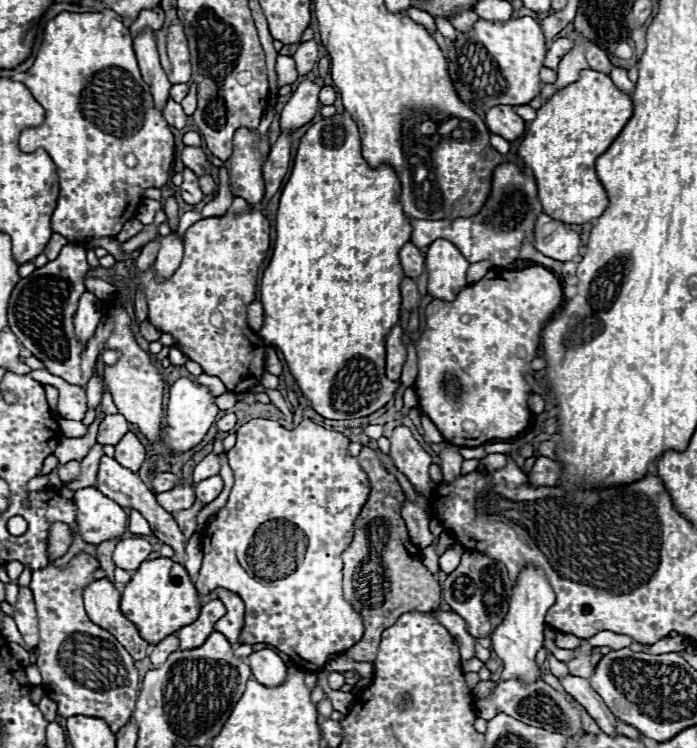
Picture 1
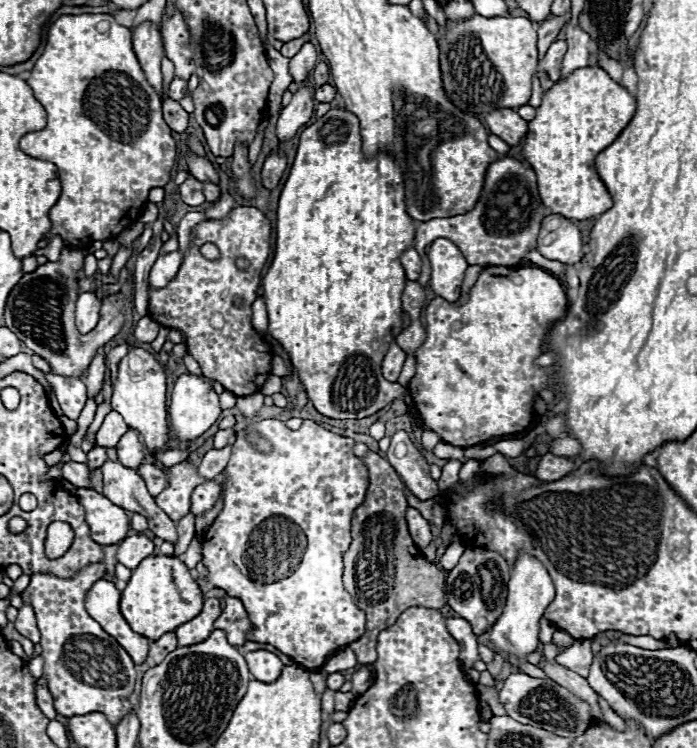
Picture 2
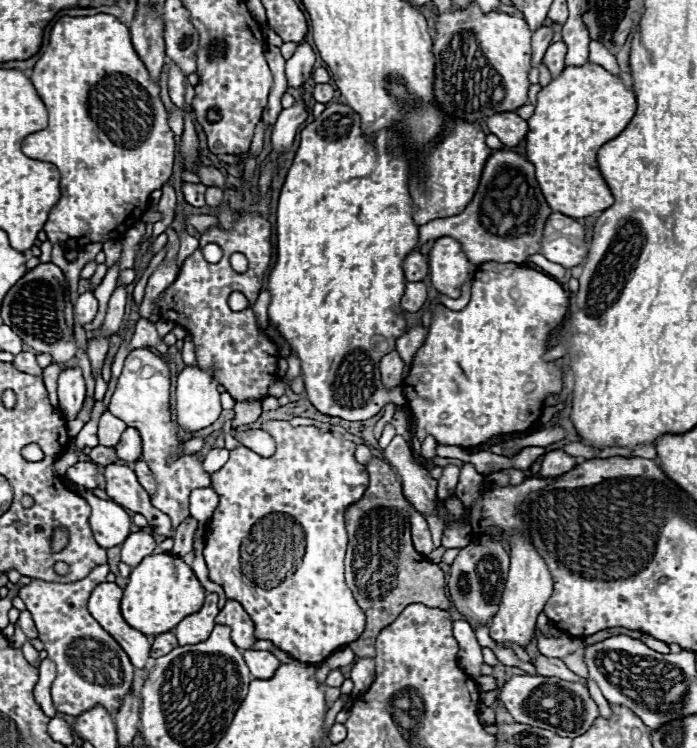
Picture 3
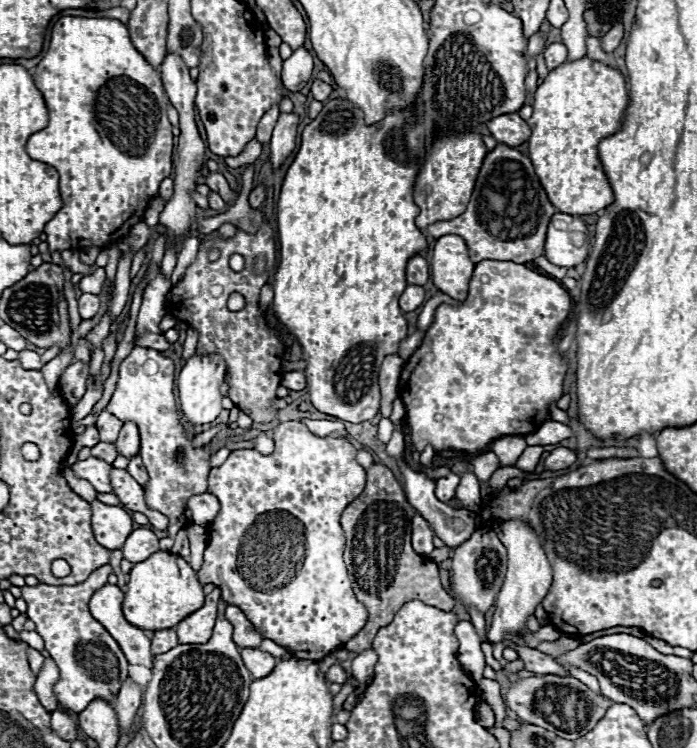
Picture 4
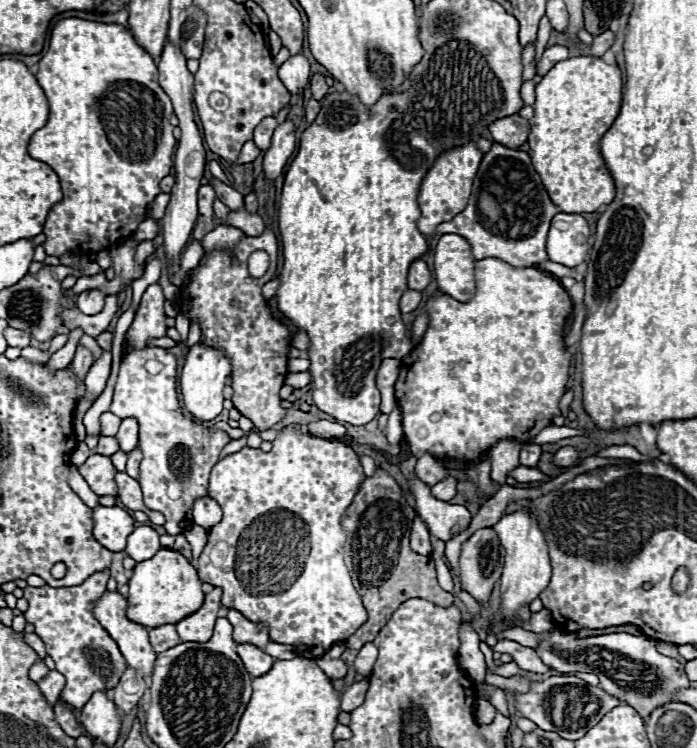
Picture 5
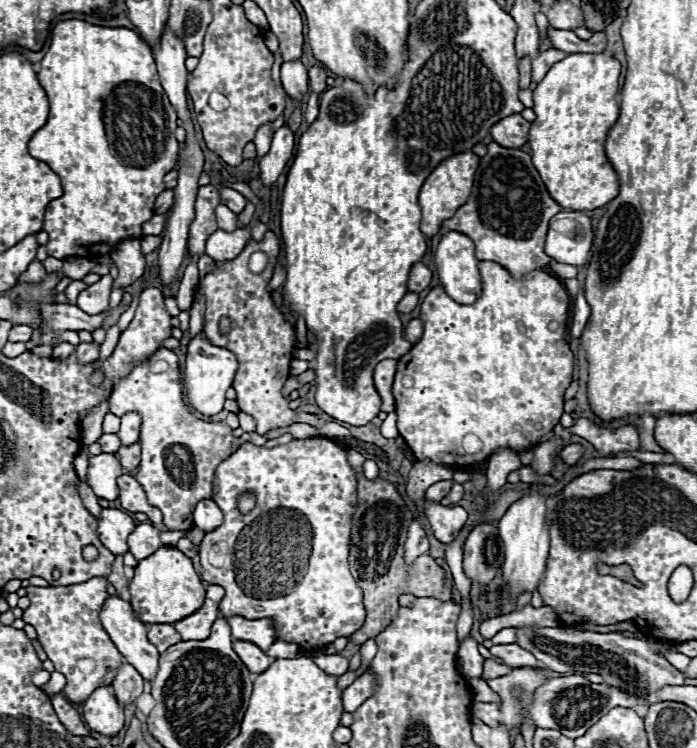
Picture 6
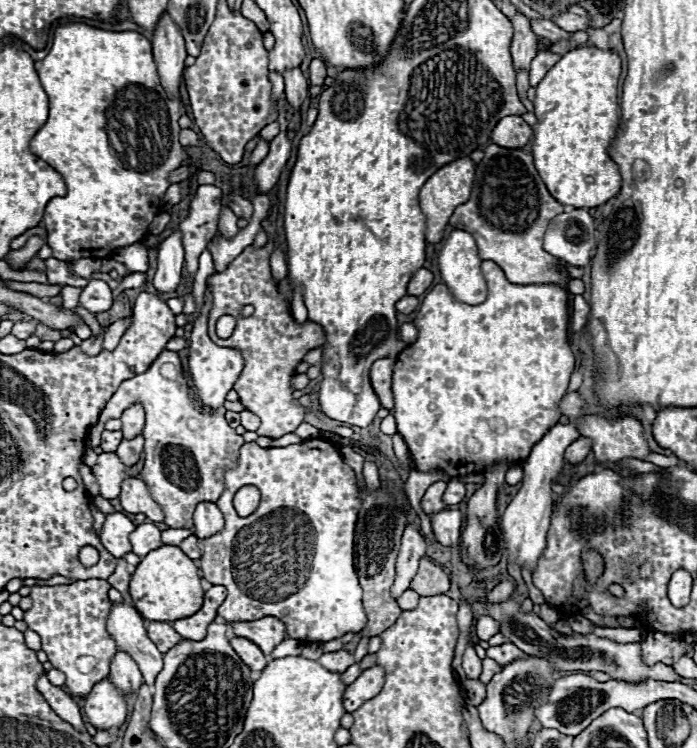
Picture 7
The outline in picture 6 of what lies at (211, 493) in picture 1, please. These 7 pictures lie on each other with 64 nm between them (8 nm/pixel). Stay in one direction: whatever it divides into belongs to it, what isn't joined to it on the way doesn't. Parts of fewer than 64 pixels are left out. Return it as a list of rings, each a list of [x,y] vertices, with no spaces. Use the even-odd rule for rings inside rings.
[[[200,500],[194,510],[194,526],[204,534],[216,530],[222,524],[222,510],[212,500]]]

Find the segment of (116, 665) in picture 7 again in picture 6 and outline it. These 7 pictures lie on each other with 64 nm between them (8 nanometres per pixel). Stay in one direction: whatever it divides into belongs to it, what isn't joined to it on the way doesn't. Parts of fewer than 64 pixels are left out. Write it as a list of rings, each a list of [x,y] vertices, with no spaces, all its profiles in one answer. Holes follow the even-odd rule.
[[[124,660],[124,662],[120,664],[120,668],[118,668],[118,674],[116,674],[114,682],[112,682],[110,686],[112,686],[118,702],[120,702],[122,706],[126,706],[126,704],[134,702],[134,700],[142,694],[144,680],[142,680],[142,676],[136,672],[136,668],[130,666],[130,664]]]

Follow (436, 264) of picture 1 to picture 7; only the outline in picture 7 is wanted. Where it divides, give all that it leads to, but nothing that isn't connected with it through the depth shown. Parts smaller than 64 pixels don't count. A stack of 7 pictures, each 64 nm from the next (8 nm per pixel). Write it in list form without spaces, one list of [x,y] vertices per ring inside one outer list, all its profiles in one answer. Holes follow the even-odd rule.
[[[454,230],[438,254],[438,268],[442,282],[450,292],[466,304],[480,304],[488,296],[486,278],[480,270],[482,258],[478,258],[478,246],[470,232]]]

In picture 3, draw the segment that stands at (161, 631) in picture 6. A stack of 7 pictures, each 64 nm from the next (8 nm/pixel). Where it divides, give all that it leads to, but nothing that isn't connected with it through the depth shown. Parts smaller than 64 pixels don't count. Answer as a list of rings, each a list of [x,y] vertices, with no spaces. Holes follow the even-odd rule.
[[[170,630],[170,632],[164,632],[164,634],[158,634],[152,642],[152,650],[150,650],[150,656],[152,658],[160,658],[162,654],[168,654],[170,650],[174,650],[178,646],[178,640],[176,640],[176,634]]]

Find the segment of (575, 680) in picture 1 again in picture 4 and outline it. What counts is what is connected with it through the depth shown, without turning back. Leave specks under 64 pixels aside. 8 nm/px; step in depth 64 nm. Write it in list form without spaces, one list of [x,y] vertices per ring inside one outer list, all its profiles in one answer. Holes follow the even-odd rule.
[[[508,642],[508,648],[518,652],[518,658],[524,662],[524,670],[530,670],[534,674],[556,674],[556,676],[568,676],[568,672],[556,664],[552,658],[548,658],[544,652],[538,652],[528,646],[520,646],[516,642]]]

